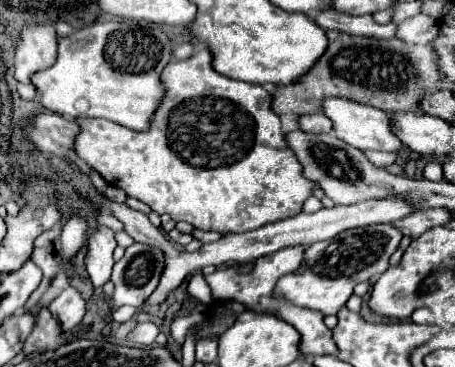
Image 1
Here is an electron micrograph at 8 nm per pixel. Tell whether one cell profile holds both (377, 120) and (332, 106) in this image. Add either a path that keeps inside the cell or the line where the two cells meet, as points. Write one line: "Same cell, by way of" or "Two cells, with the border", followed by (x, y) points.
Same cell, by way of (369, 126)

